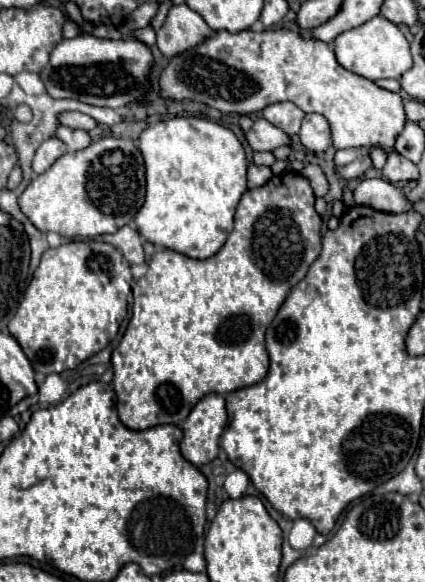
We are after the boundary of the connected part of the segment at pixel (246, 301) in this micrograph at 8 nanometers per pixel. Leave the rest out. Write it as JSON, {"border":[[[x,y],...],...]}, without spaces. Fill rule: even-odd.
{"border":[[[286,172],[272,176],[264,186],[242,194],[234,216],[234,230],[228,234],[220,252],[206,260],[192,260],[140,236],[148,270],[138,280],[134,278],[132,316],[124,338],[112,352],[112,384],[120,422],[130,430],[146,430],[160,424],[180,426],[202,396],[210,392],[228,394],[262,382],[268,372],[268,352],[264,346],[266,312],[270,326],[292,286],[306,276],[310,264],[318,258],[322,250],[320,228],[322,218],[314,210],[310,182],[298,172]],[[282,198],[286,198],[286,226]]]}

